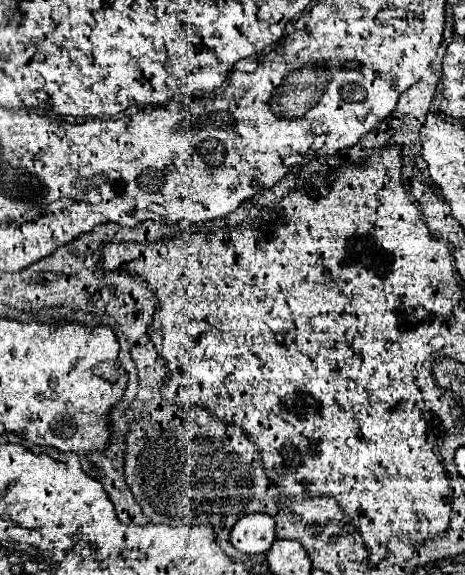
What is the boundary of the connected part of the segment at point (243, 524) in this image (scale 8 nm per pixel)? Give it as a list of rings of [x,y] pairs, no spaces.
[[[266,513],[244,515],[232,529],[232,545],[248,555],[260,555],[276,541],[274,517]]]

